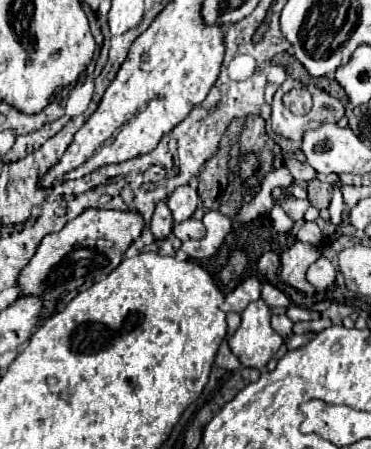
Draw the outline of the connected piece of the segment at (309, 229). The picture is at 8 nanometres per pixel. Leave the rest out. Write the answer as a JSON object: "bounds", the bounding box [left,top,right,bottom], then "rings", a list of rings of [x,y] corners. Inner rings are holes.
{"bounds":[297,222,323,244],"rings":[[[305,222],[297,232],[297,240],[309,242],[309,244],[319,244],[323,240],[323,236],[321,236],[321,230],[315,222]]]}

